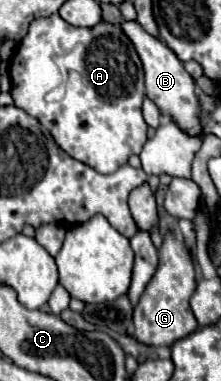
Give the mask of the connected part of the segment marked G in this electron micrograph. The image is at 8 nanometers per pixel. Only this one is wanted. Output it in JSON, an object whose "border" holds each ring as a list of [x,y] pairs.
{"border":[[[175,233],[163,235],[163,245],[159,247],[159,267],[151,277],[145,293],[139,299],[139,305],[133,311],[135,339],[145,345],[173,345],[175,341],[193,333],[199,325],[195,315],[191,313],[189,299],[197,287],[195,279],[195,261],[185,245],[185,241],[177,239]]]}

